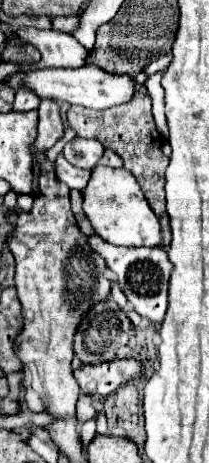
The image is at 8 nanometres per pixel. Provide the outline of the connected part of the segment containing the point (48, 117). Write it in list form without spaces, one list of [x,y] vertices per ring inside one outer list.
[[[42,100],[38,106],[40,122],[38,122],[38,136],[34,142],[34,182],[32,182],[32,196],[38,198],[38,178],[40,178],[40,156],[44,156],[62,136],[64,124],[58,112],[58,104],[54,100]]]

